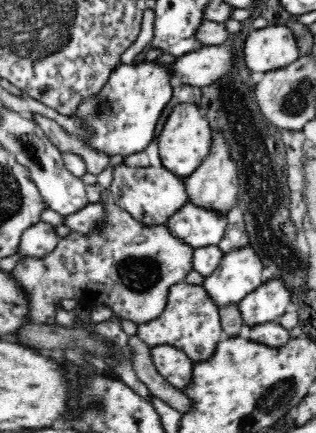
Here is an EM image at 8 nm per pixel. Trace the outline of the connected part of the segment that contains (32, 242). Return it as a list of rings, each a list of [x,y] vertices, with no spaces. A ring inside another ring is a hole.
[[[40,221],[23,231],[20,245],[18,245],[19,255],[22,259],[26,259],[26,257],[41,258],[54,251],[60,239],[60,235],[53,225]]]

